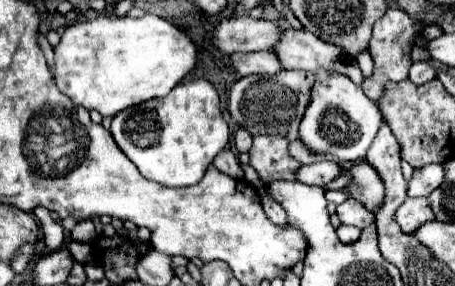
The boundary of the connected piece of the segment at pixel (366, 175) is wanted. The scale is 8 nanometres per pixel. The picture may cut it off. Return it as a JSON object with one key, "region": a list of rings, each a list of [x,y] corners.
{"region":[[[358,164],[350,170],[344,170],[352,174],[352,182],[346,186],[346,190],[362,200],[370,210],[378,210],[378,200],[382,200],[384,196],[384,186],[382,180],[378,176],[378,172],[370,166],[370,164]]]}

